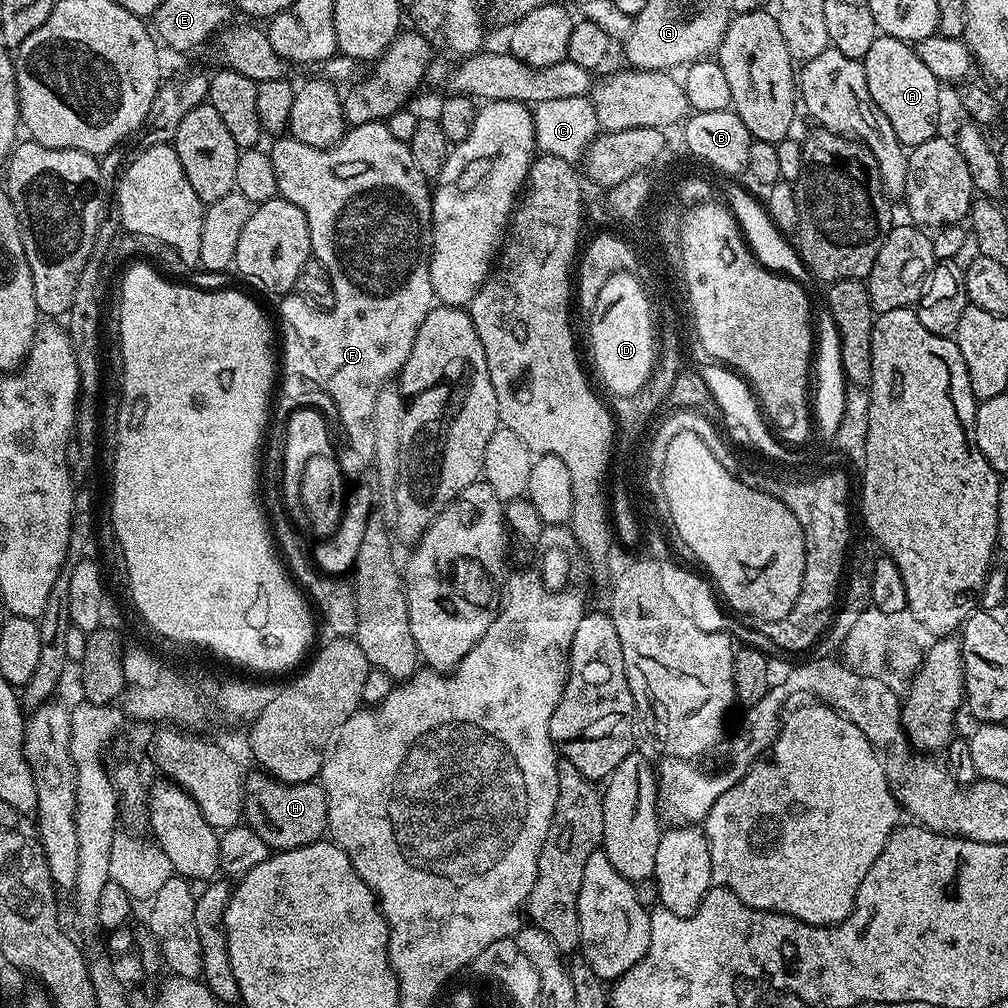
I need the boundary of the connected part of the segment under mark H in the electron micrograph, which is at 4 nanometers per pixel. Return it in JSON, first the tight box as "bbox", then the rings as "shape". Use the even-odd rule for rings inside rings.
{"bbox":[252,774,328,849],"shape":[[[267,774],[259,775],[252,780],[252,792],[265,818],[272,823],[259,825],[258,828],[269,849],[301,848],[325,835],[328,827],[328,799],[319,783],[281,784]]]}

